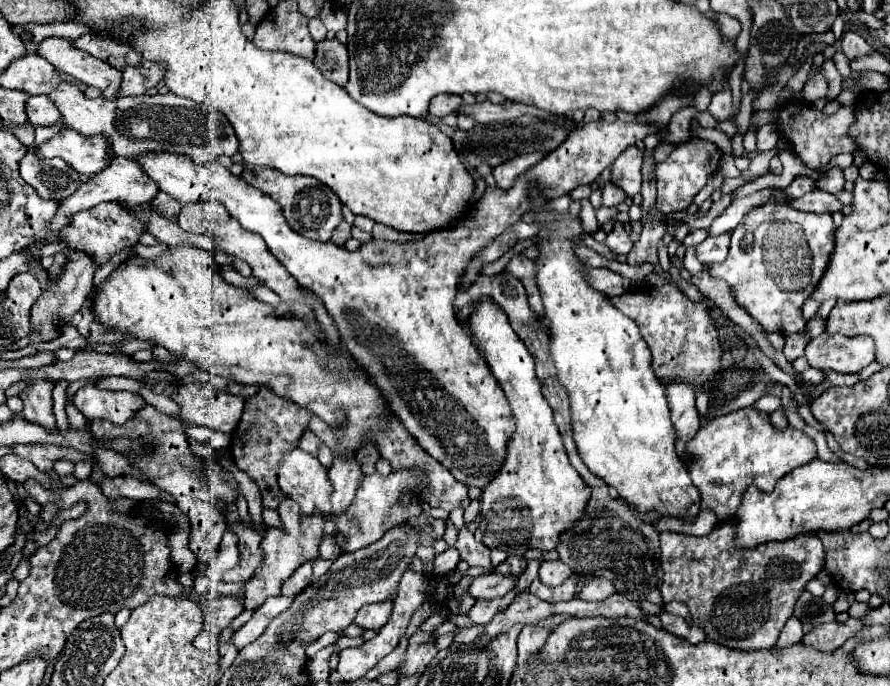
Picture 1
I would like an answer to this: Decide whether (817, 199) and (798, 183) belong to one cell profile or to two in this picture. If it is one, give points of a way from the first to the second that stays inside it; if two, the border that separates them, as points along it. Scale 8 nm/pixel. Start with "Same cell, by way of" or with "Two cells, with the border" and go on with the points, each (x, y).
Two cells, with the border (787, 200), (800, 198), (801, 196), (807, 194), (807, 192), (811, 192), (811, 190), (814, 190), (815, 188)

